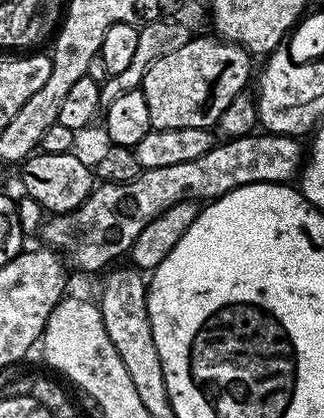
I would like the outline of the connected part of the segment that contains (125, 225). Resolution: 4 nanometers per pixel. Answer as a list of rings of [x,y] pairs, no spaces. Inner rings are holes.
[[[267,133],[225,138],[202,153],[202,157],[194,157],[194,161],[182,161],[182,165],[166,165],[162,169],[141,170],[134,181],[100,183],[93,186],[90,197],[86,197],[78,209],[45,218],[42,228],[42,236],[48,242],[45,244],[63,256],[73,268],[103,272],[117,262],[115,259],[119,255],[127,256],[138,233],[142,233],[154,217],[166,213],[170,205],[221,199],[226,193],[251,183],[291,184],[302,170],[300,143],[299,138],[290,135]]]

